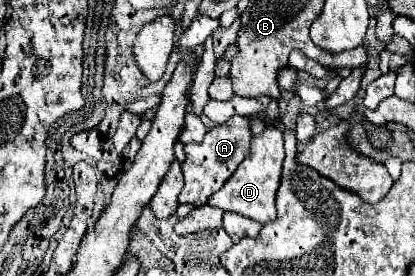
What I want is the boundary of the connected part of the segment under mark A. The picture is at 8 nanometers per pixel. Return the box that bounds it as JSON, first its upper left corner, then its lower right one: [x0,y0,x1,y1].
[178,115,252,207]

